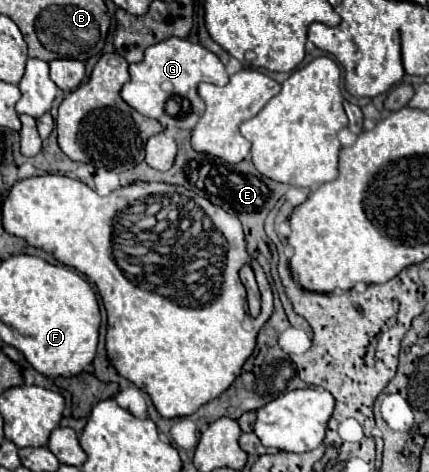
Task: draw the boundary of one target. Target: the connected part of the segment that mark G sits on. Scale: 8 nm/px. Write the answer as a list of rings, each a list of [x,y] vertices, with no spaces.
[[[169,37],[145,49],[145,59],[129,65],[131,79],[123,85],[121,97],[127,105],[145,117],[157,119],[163,127],[193,129],[205,111],[205,103],[197,93],[201,81],[225,85],[229,75],[225,65],[205,47],[187,38]]]

